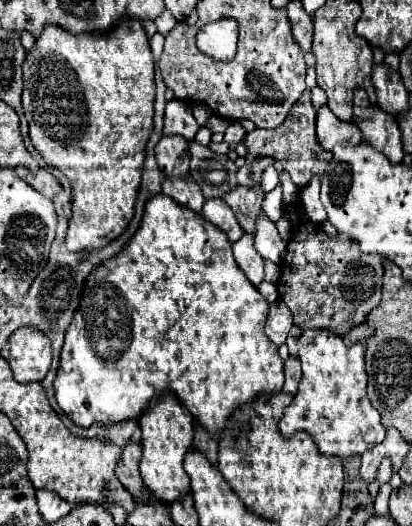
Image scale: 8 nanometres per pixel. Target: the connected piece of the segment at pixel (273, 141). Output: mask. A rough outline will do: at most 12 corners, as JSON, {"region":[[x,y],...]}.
{"region":[[304,90],[274,130],[246,134],[246,160],[282,162],[298,188],[322,174],[332,154],[316,140]]}

